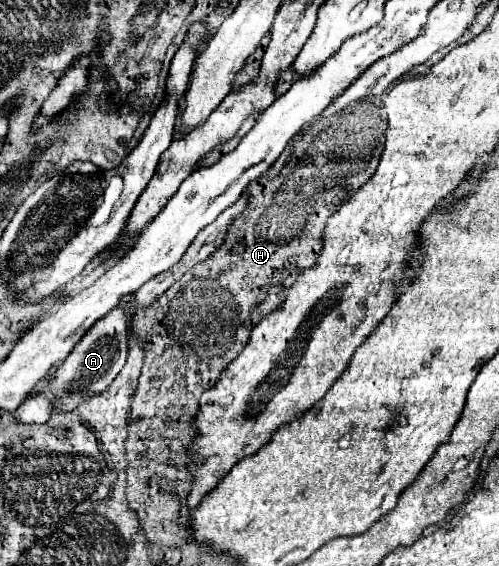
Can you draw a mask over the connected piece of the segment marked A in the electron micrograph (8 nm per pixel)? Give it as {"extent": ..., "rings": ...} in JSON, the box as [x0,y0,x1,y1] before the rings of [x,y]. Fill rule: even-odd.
{"extent":[16,309,128,423],"rings":[[[112,309],[108,315],[104,315],[100,321],[96,321],[96,325],[92,325],[92,329],[84,335],[84,339],[76,345],[76,349],[72,349],[72,353],[64,359],[64,363],[56,371],[52,385],[46,389],[46,393],[20,405],[20,409],[16,411],[18,421],[44,423],[46,409],[48,409],[46,399],[50,399],[52,395],[60,397],[64,403],[64,409],[70,411],[78,403],[82,403],[82,397],[104,391],[112,383],[112,379],[120,373],[120,369],[124,367],[126,355],[128,355],[128,317],[120,309]]]}

